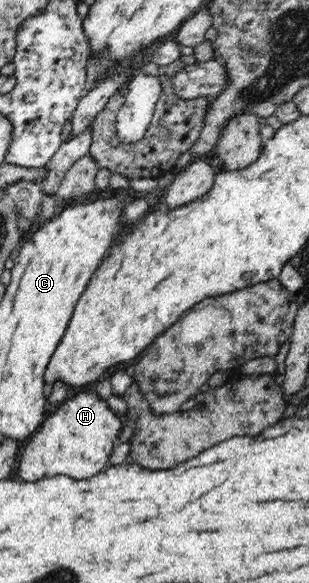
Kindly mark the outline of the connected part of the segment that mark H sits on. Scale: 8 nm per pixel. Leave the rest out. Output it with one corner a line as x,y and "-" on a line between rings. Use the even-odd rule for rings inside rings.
90,388
79,390
65,402
58,405
57,411
47,417
40,428
25,443
25,449
19,459
19,480
35,482
54,476
66,476
75,480
90,479
102,473
109,466
109,457
115,449
115,441
118,439
125,423
115,414
106,401
103,401

